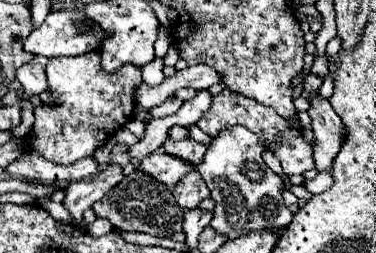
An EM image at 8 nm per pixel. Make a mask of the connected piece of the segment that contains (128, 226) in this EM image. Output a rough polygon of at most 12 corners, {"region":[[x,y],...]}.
{"region":[[127,175],[93,205],[113,227],[169,237],[183,211],[163,183]]}

